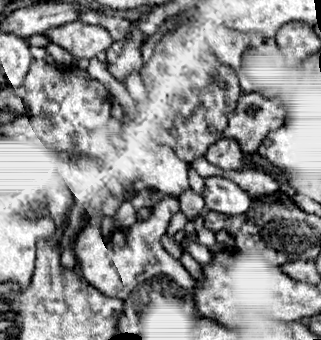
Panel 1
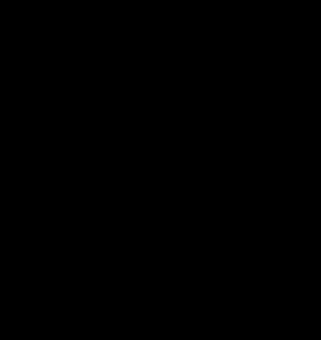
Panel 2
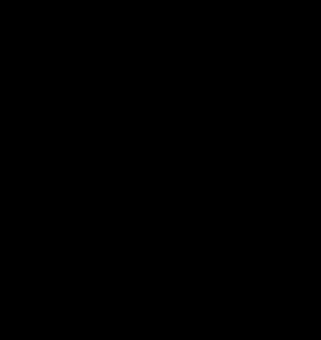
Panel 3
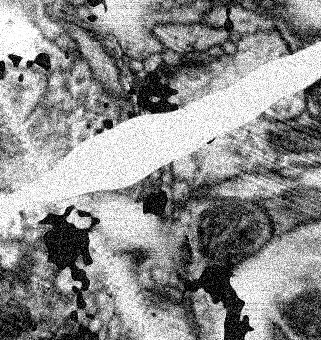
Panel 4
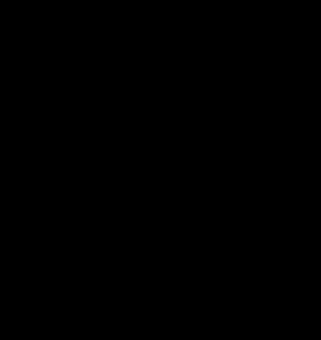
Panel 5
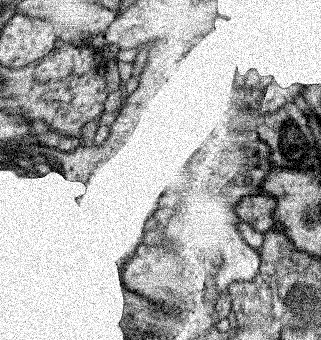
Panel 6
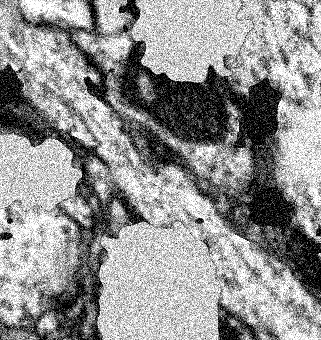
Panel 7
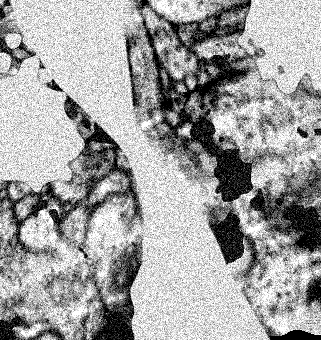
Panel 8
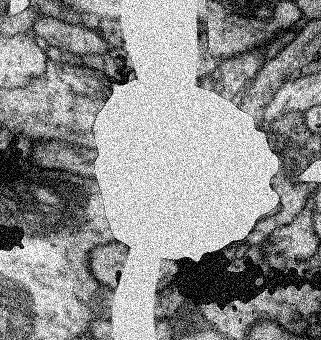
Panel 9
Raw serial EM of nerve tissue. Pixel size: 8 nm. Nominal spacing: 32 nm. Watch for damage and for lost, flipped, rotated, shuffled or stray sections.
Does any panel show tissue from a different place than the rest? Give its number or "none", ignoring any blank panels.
7

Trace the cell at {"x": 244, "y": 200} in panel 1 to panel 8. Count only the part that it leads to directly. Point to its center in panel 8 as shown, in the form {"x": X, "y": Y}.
{"x": 39, "y": 232}

